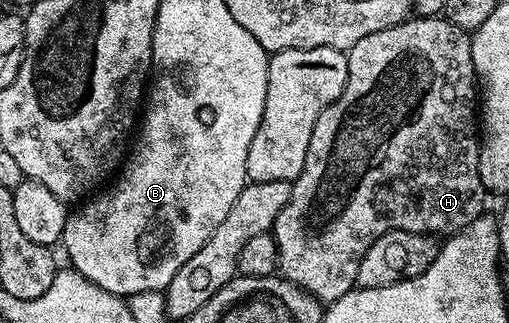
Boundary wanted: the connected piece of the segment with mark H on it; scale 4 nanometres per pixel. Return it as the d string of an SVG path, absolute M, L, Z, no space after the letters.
M409 17L403 23L378 33L362 37L347 52L348 76L342 93L314 121L314 133L310 133L310 149L306 149L306 161L302 173L292 183L290 201L278 213L271 229L271 235L278 245L279 274L304 291L309 291L321 304L333 303L357 286L356 274L366 249L378 241L387 231L409 231L447 237L455 235L466 225L473 223L480 215L485 214L484 198L486 192L480 176L480 139L478 138L478 80L474 61L472 60L472 36L449 19L443 17Z

